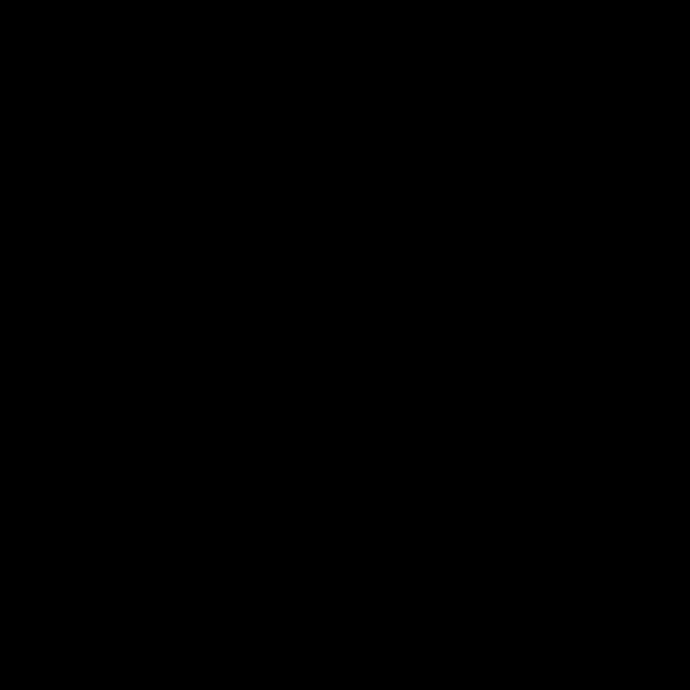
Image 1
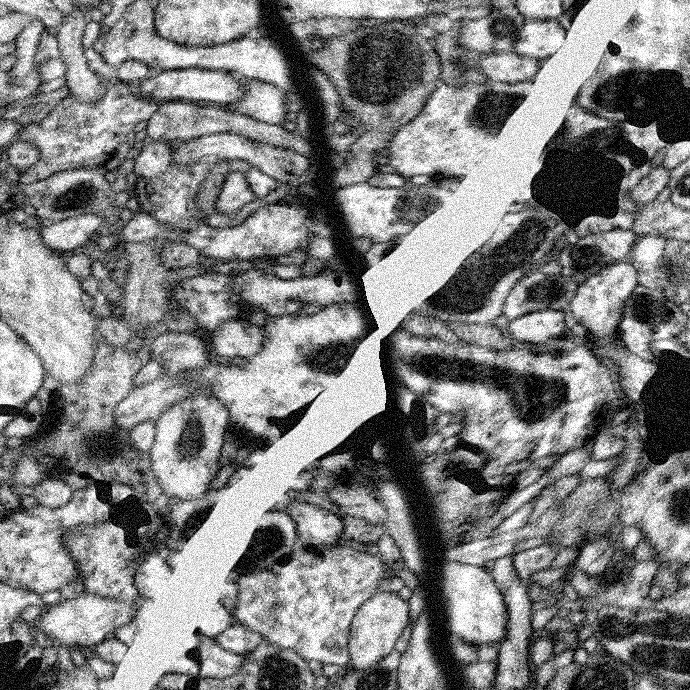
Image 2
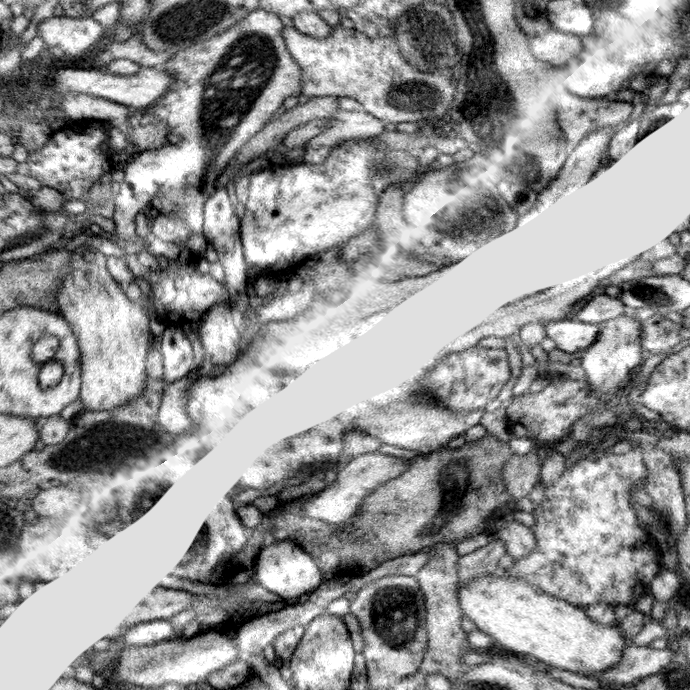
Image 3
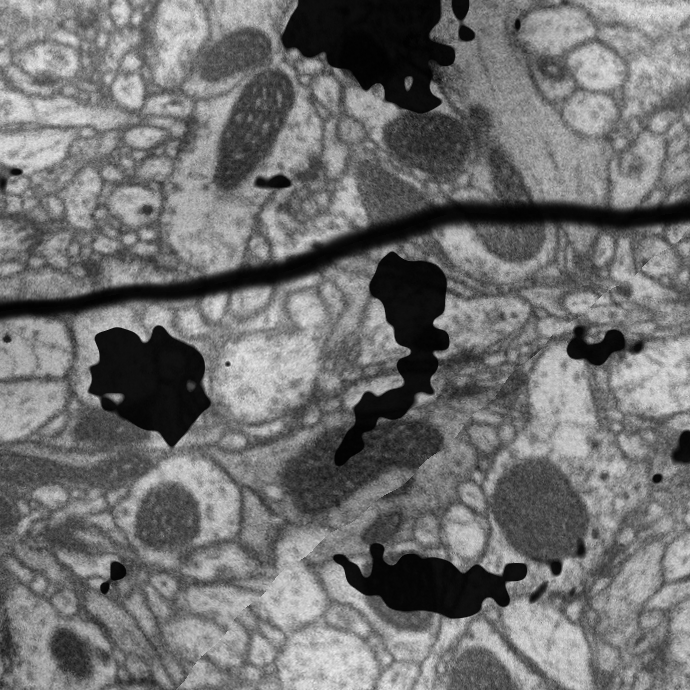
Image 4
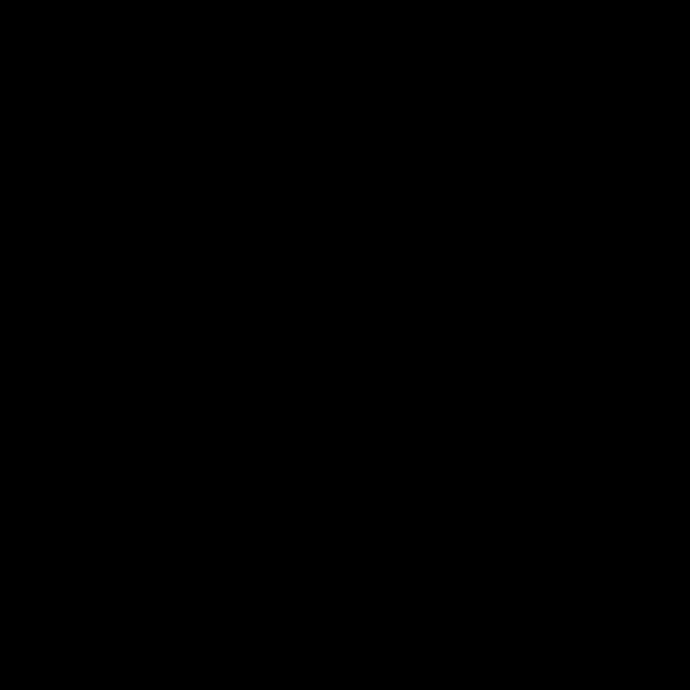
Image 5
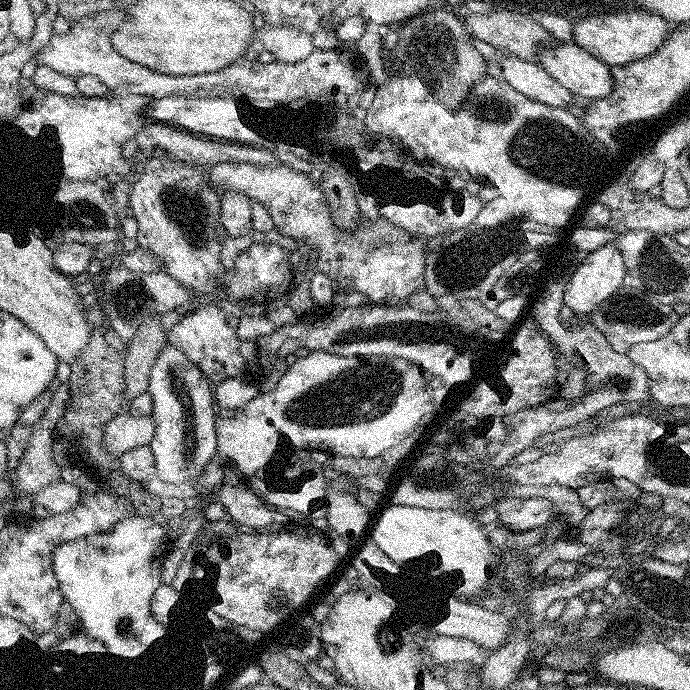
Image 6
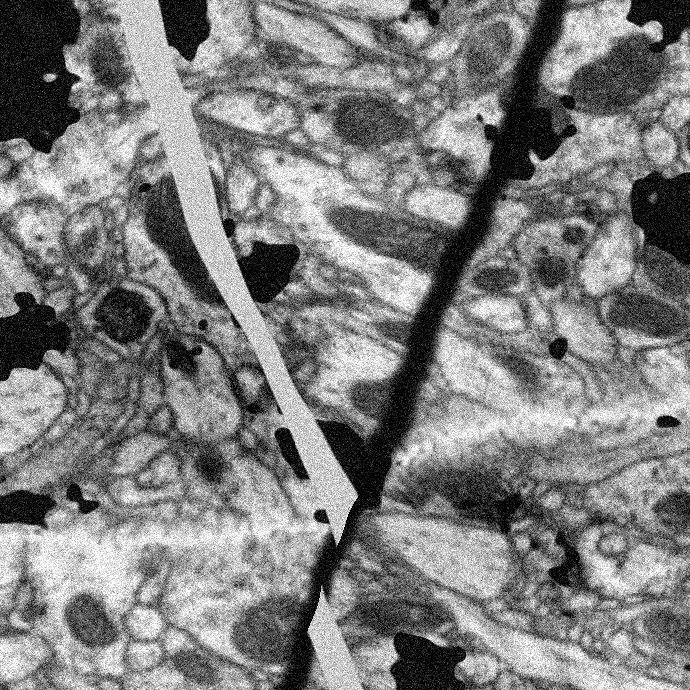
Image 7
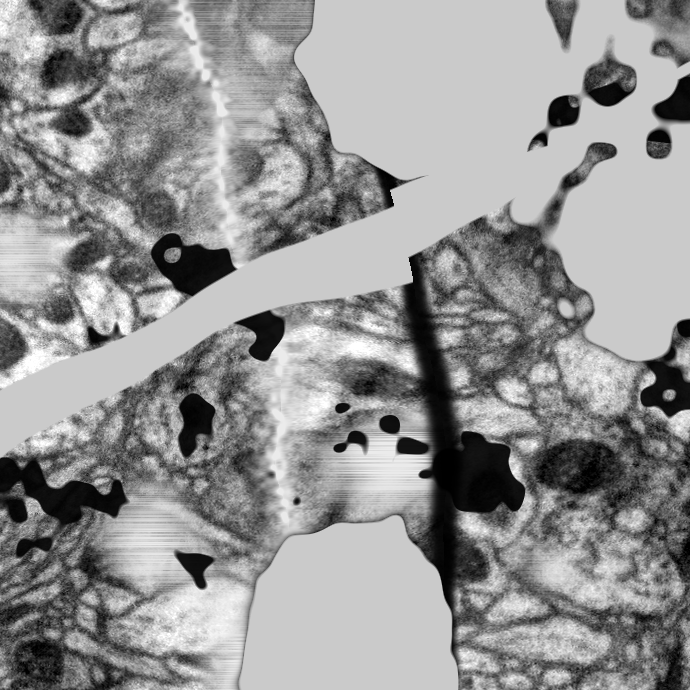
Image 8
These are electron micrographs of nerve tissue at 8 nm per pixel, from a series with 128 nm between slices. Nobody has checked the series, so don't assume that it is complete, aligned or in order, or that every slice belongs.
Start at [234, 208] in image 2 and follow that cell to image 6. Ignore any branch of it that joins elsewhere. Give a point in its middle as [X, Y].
[235, 217]

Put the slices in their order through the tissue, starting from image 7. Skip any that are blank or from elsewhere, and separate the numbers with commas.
7, 6, 2, 8, 3, 4

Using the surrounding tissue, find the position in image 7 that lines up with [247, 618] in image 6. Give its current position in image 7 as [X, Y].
[237, 649]

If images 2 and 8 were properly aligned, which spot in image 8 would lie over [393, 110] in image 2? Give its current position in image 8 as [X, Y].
[277, 50]

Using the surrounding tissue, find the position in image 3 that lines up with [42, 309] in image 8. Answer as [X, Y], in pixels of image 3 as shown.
[681, 332]

